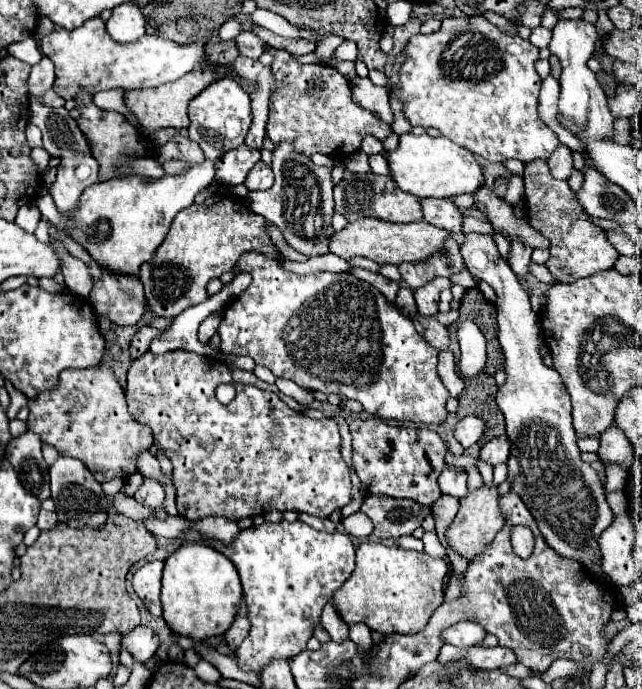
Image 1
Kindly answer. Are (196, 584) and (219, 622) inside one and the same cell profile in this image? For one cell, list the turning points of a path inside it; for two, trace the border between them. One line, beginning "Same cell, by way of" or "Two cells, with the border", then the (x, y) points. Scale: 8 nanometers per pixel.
Same cell, by way of (215, 600)

